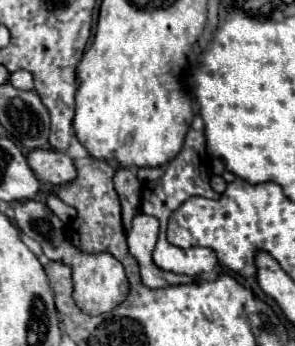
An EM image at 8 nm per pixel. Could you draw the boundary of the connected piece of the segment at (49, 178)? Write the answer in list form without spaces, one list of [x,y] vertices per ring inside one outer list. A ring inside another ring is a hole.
[[[35,149],[29,153],[27,161],[33,175],[37,175],[37,179],[43,185],[61,187],[65,183],[71,183],[77,175],[71,157],[67,153],[57,153],[53,149]]]

